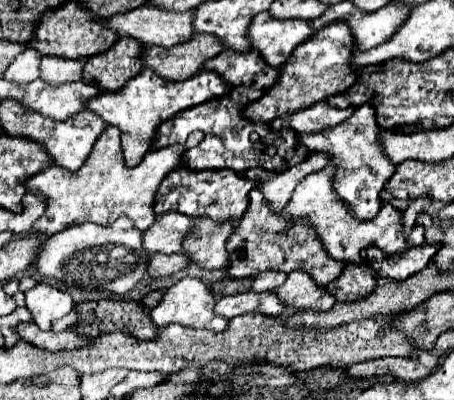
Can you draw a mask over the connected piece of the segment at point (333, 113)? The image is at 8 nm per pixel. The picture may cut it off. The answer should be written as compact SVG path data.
M318 102L310 108L304 108L302 112L292 112L292 114L286 114L286 116L280 116L276 118L270 126L274 130L280 130L280 128L292 128L294 132L302 134L302 132L318 132L318 130L324 130L324 128L332 128L336 124L342 124L356 108L334 108L326 102Z

